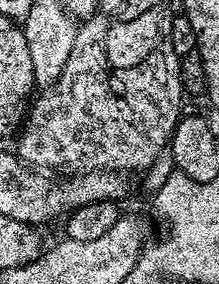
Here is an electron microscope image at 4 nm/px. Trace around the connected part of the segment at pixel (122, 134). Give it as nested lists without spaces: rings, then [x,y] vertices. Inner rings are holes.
[[[77,27],[76,37],[74,38],[74,50],[70,50],[70,58],[66,58],[66,66],[62,66],[62,74],[58,82],[52,85],[43,93],[41,100],[33,99],[26,112],[26,119],[23,121],[20,132],[20,149],[18,155],[25,165],[31,166],[36,170],[52,170],[48,168],[69,168],[67,171],[72,174],[85,172],[119,172],[129,174],[128,172],[140,172],[143,168],[148,168],[160,155],[165,155],[172,139],[172,132],[168,128],[170,124],[166,122],[166,132],[160,126],[160,136],[154,132],[148,134],[136,134],[132,130],[136,128],[126,128],[120,120],[112,118],[112,114],[120,112],[114,110],[112,102],[114,98],[110,96],[108,90],[96,88],[96,76],[100,76],[102,66],[98,66],[100,58],[90,50],[90,30],[82,30]]]

